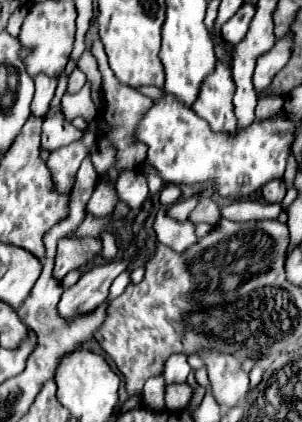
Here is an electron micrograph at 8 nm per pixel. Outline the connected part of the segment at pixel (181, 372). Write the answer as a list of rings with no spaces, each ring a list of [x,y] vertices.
[[[172,354],[164,366],[164,380],[166,380],[166,384],[182,384],[182,382],[186,382],[190,370],[192,368],[188,364],[186,354]]]

